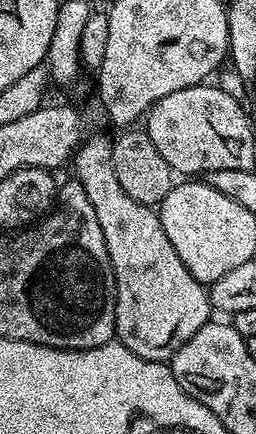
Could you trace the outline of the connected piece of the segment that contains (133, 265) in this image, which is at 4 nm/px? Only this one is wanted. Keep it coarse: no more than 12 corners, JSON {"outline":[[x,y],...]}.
{"outline":[[102,135],[73,174],[104,232],[117,342],[153,363],[211,322],[209,290]]}

